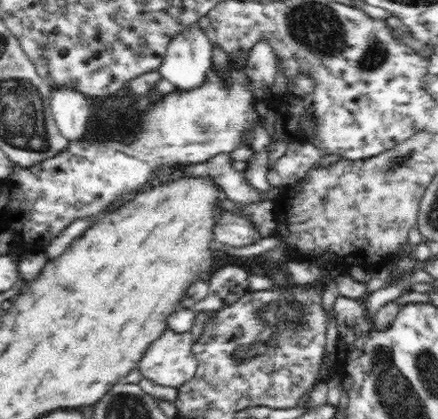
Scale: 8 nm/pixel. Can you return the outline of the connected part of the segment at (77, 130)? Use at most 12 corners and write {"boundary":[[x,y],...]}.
{"boundary":[[69,87],[50,91],[50,107],[68,141],[88,133],[90,103]]}

